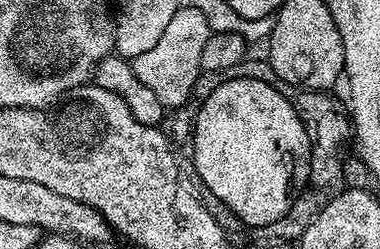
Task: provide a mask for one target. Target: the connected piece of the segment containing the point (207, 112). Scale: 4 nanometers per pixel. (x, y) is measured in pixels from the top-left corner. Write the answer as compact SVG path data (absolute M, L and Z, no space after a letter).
M227 80L219 84L207 96L197 110L197 123L193 126L193 166L197 169L197 174L201 177L201 182L238 218L241 222L246 222L249 226L260 228L279 220L287 208L291 208L293 199L305 189L309 181L309 137L295 112L295 108L279 92L275 92L272 81L269 80Z

